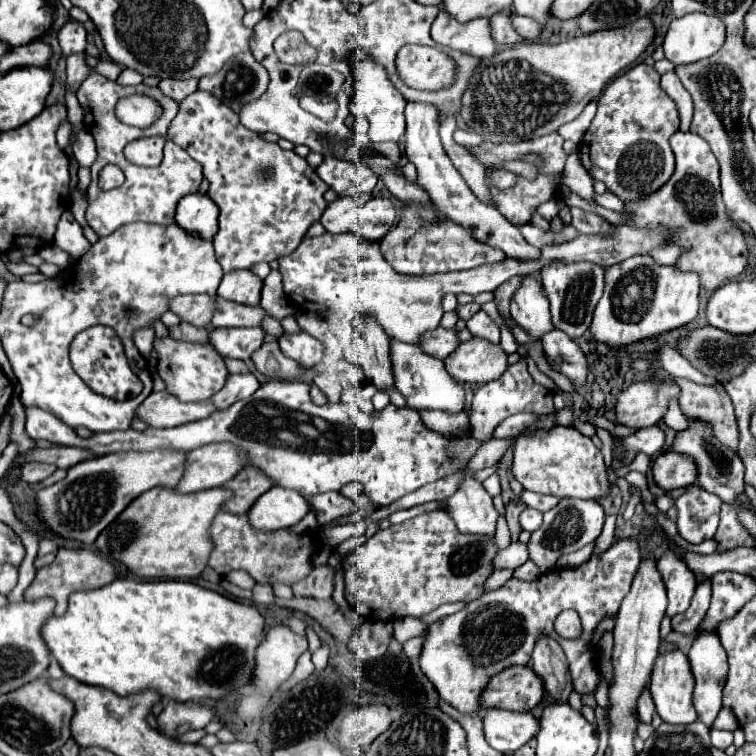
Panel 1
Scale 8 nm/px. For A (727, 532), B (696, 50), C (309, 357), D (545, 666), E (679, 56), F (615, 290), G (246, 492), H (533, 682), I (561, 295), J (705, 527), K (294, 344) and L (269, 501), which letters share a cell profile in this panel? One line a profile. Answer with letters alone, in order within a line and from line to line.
A
B E
C K
D
F
G
H
I
J
L

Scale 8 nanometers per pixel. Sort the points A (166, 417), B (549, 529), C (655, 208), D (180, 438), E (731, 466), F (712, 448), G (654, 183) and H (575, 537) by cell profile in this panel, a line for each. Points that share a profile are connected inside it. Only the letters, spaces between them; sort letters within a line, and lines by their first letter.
A
B H
C
D
E F
G

